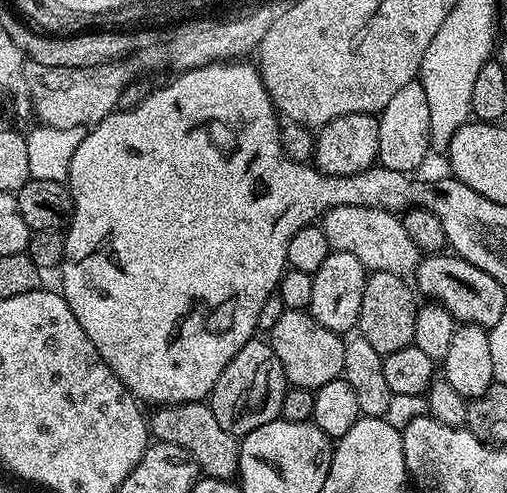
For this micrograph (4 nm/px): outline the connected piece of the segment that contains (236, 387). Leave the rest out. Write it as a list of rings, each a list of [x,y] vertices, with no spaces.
[[[252,338],[233,356],[229,366],[217,378],[209,397],[210,406],[215,413],[223,416],[225,412],[231,411],[235,416],[235,422],[226,421],[225,426],[239,438],[257,426],[268,424],[280,417],[284,394],[289,387],[281,360],[277,358],[268,341],[259,339]]]

